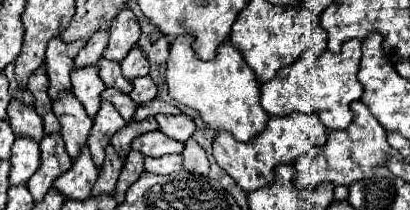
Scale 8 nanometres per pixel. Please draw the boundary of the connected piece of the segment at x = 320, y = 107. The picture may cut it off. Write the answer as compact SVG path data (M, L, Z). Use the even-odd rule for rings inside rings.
M347 40L341 52L325 50L319 58L311 54L303 54L301 60L287 68L279 68L275 78L261 84L261 106L271 116L287 116L291 112L311 112L321 118L327 130L343 130L351 124L353 112L349 104L359 100L363 94L363 86L357 80L357 70L361 62L361 42Z

